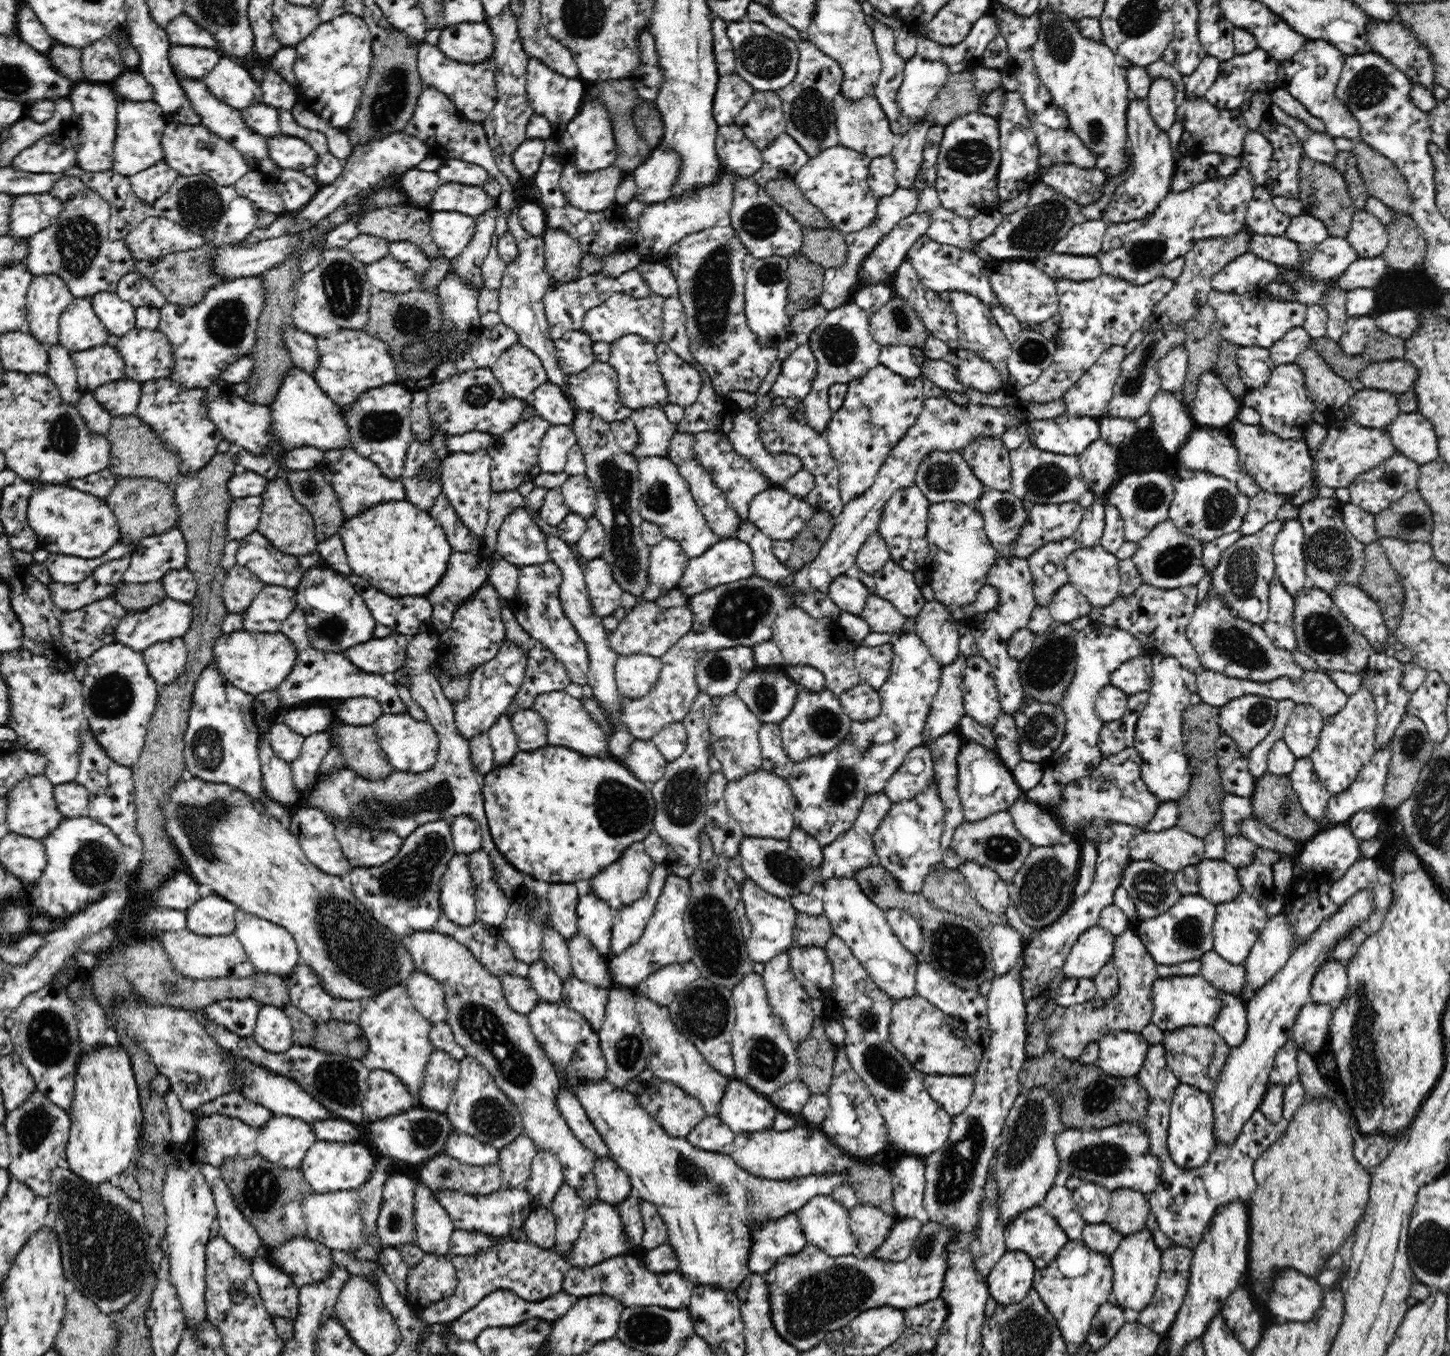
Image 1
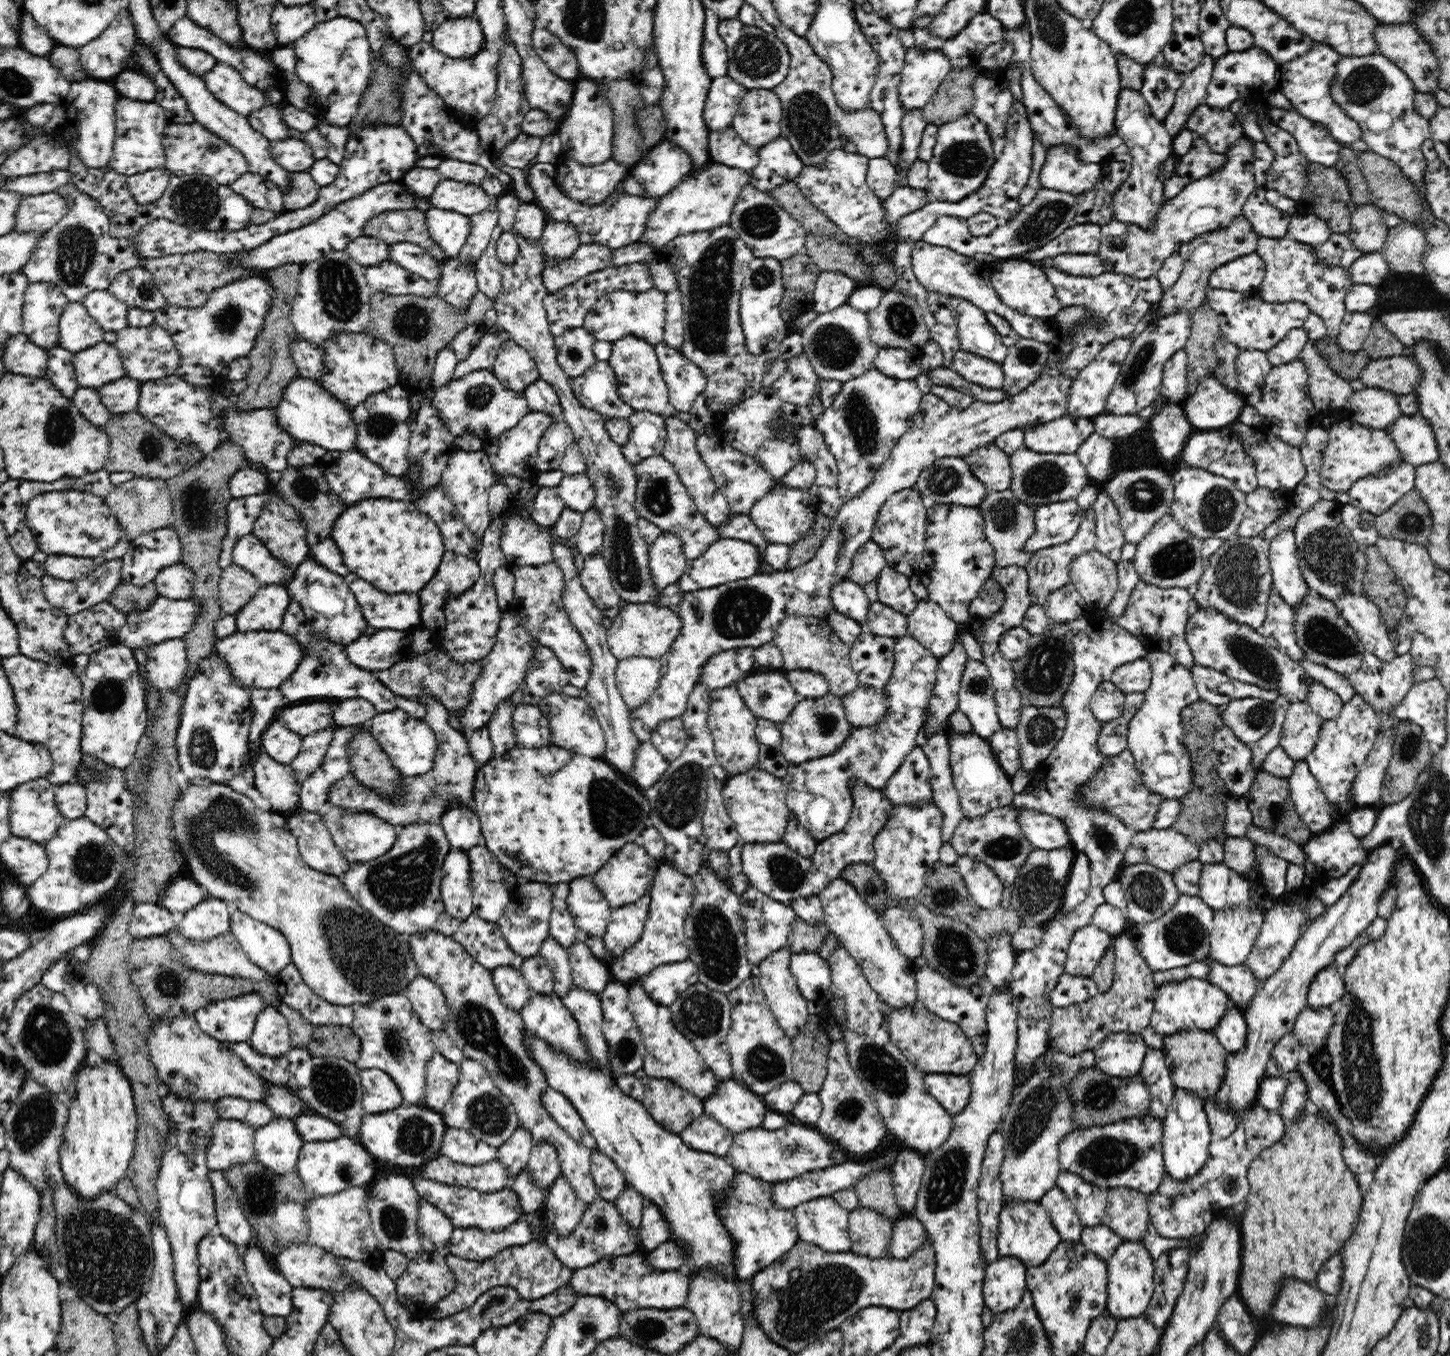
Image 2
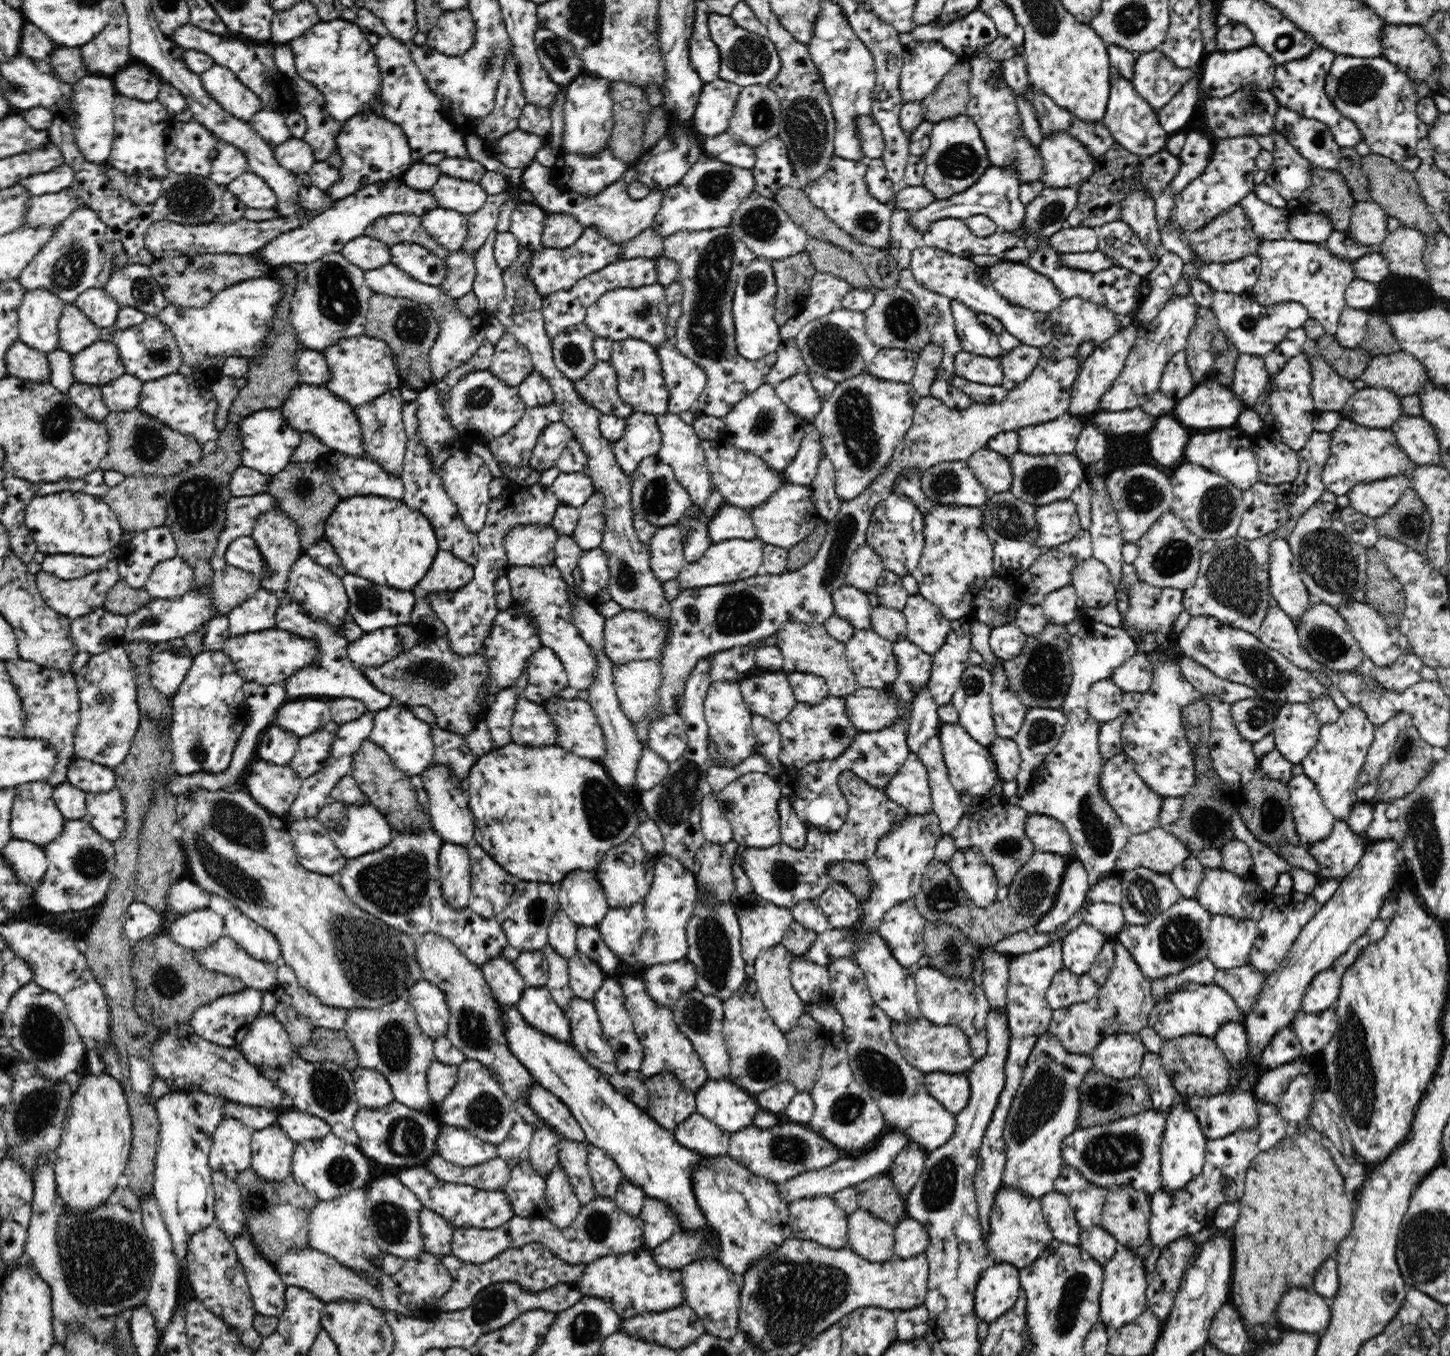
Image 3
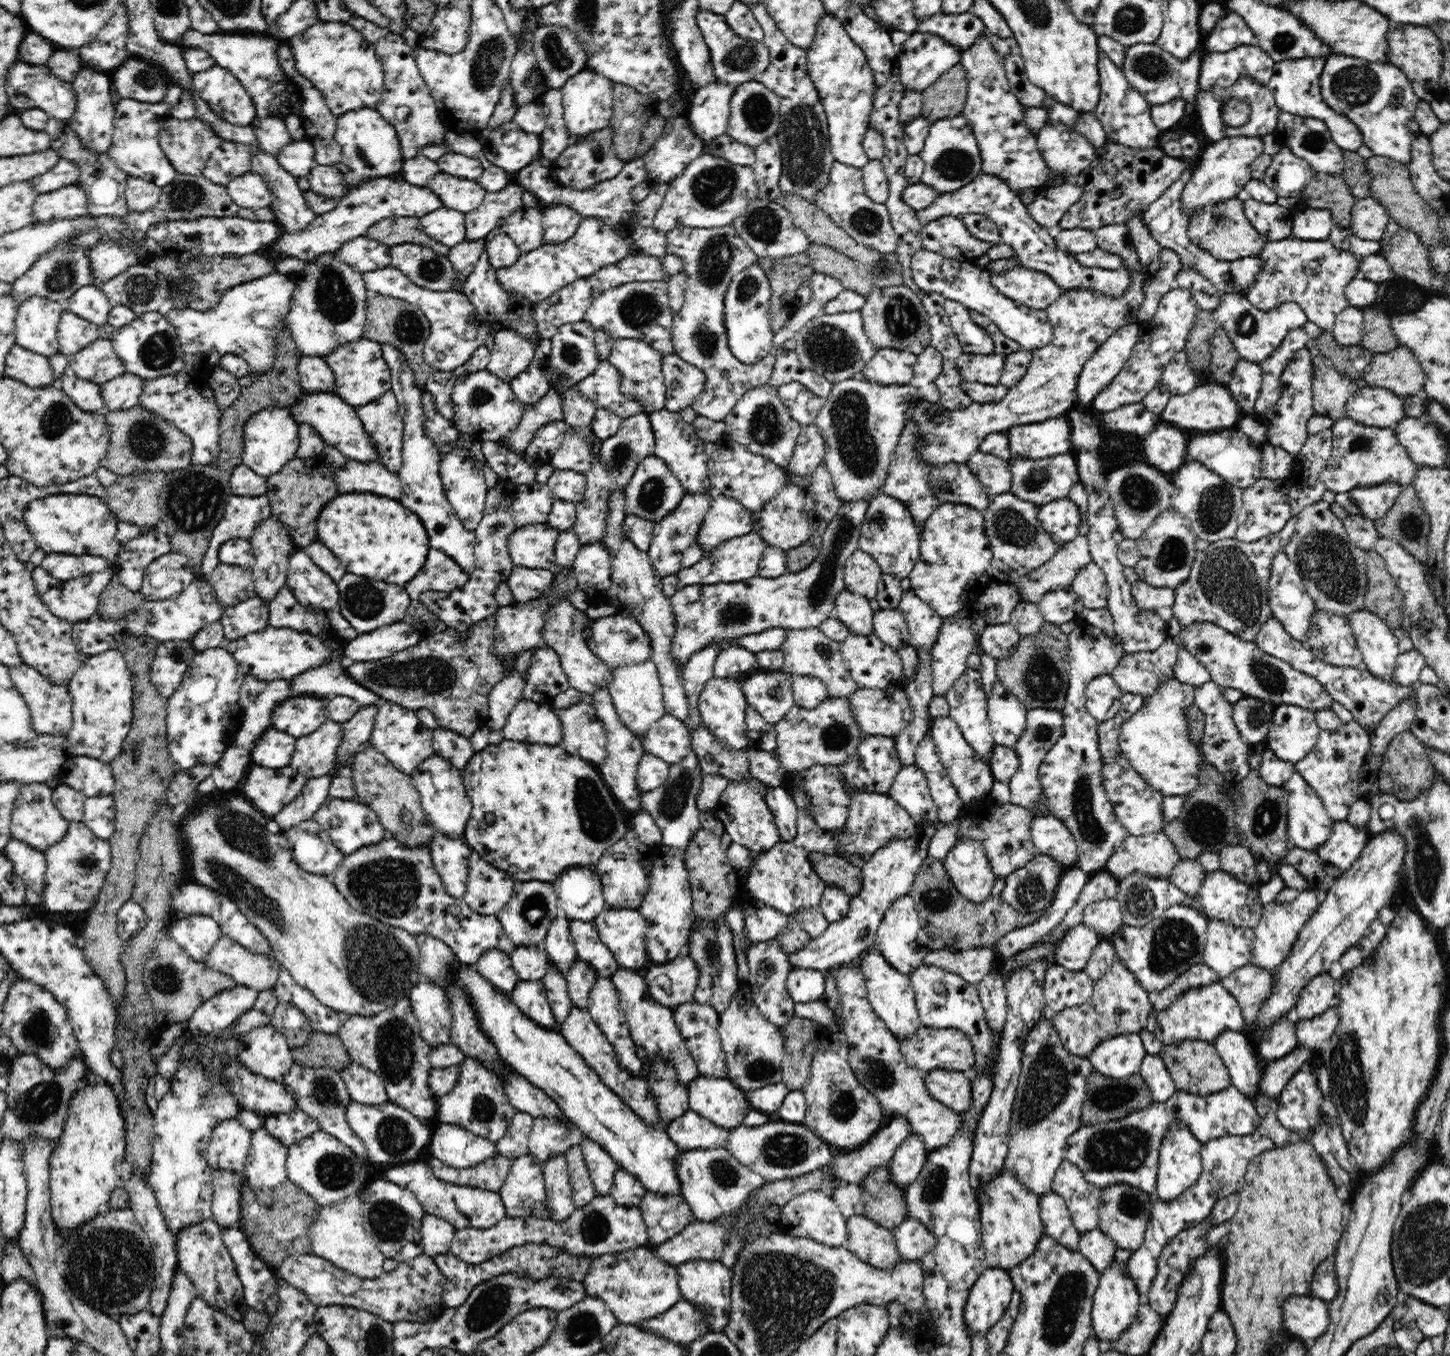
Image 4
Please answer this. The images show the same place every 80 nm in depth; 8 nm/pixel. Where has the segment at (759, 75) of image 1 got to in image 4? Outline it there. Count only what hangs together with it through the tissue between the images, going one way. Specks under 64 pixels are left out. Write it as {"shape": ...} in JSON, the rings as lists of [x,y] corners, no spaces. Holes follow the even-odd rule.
{"shape":[[[698,8],[694,17],[698,28],[702,31],[704,43],[708,46],[712,69],[720,81],[731,82],[737,86],[752,80],[754,76],[766,70],[769,53],[763,42],[758,43],[754,40],[742,39],[742,37],[732,33],[732,29],[728,28],[726,24],[724,15],[717,15],[712,11]]]}

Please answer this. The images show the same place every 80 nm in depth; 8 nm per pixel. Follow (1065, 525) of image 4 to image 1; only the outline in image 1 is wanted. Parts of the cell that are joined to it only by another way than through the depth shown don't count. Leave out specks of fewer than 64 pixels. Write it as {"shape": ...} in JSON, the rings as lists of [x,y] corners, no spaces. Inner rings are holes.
{"shape":[[[1078,501],[1028,506],[1027,522],[1011,546],[1014,557],[1026,559],[1045,544],[1068,538],[1082,523],[1084,507]]]}

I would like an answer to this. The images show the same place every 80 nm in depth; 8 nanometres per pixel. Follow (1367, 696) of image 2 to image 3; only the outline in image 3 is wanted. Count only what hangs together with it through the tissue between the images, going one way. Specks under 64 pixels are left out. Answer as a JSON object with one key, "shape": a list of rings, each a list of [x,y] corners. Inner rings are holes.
{"shape":[[[1403,652],[1389,667],[1372,665],[1372,660],[1365,657],[1355,672],[1369,676],[1374,682],[1379,682],[1382,688],[1402,691],[1422,680],[1420,671],[1423,666],[1420,655]]]}

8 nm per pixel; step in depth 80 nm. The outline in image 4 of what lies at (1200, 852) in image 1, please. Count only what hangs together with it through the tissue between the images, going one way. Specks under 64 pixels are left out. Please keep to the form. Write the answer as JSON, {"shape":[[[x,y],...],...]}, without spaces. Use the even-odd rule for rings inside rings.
{"shape":[[[1156,831],[1144,836],[1127,835],[1106,862],[1105,872],[1118,882],[1136,873],[1168,879],[1179,860],[1174,843],[1164,832]]]}

